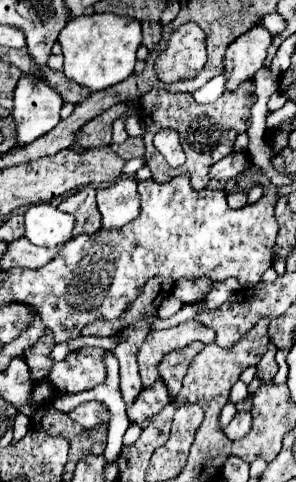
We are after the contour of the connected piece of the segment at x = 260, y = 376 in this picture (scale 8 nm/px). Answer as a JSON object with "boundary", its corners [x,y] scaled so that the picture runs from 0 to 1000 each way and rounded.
{"boundary":[[[912,710],[912,714],[905,714],[905,726],[899,726],[899,739],[892,739],[892,743],[878,747],[878,755],[872,755],[872,772],[865,772],[858,788],[851,788],[845,801],[838,801],[838,813],[845,813],[845,817],[858,817],[885,797],[919,793],[926,776],[939,772],[939,755],[932,755],[932,747],[926,747],[932,726],[939,726],[939,722]]]}

